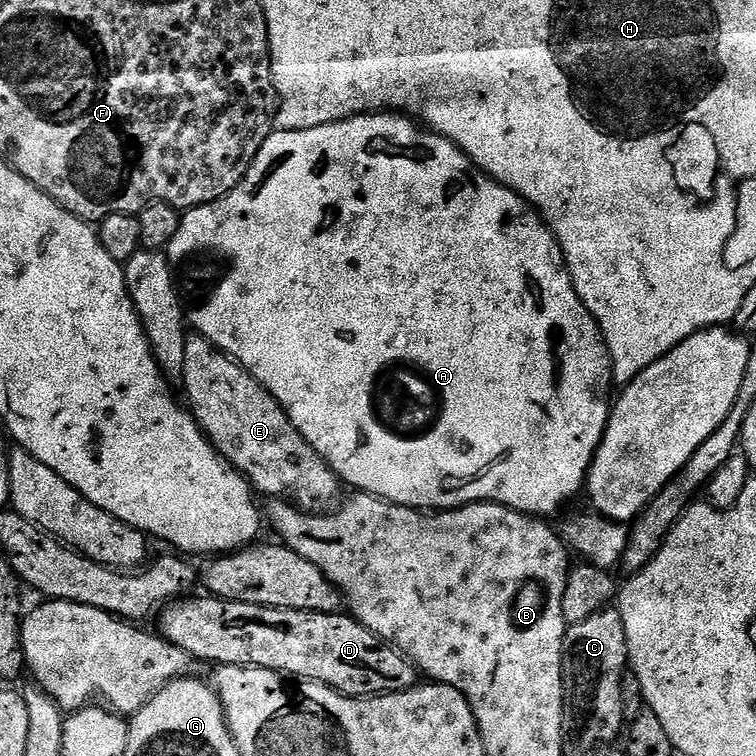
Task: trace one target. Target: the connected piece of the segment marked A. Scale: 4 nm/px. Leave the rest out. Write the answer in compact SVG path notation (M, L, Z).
M391 110L351 116L349 120L339 120L326 126L314 126L310 130L273 131L272 136L266 138L262 150L258 150L258 154L254 158L250 170L242 178L242 182L238 182L238 186L234 190L230 190L230 194L209 204L200 204L197 208L187 209L181 215L180 225L173 240L167 246L166 255L173 265L180 266L183 260L188 260L191 256L198 255L199 252L217 252L218 255L225 256L228 260L216 258L208 268L200 268L197 272L188 268L185 272L177 271L175 273L180 298L185 313L190 317L191 327L193 324L196 327L193 329L199 335L206 337L220 352L225 352L233 360L237 360L276 399L290 418L290 422L294 422L294 426L302 434L302 438L306 438L306 442L310 442L310 446L314 446L314 450L318 450L320 457L332 467L334 474L347 487L349 484L356 492L369 492L380 500L388 500L392 504L401 504L407 508L447 510L463 508L466 504L491 502L537 518L552 518L548 516L554 515L567 500L574 499L579 492L581 495L592 459L596 457L596 451L608 425L610 411L608 395L611 394L612 388L614 389L612 359L608 353L604 335L598 322L590 314L590 310L586 310L582 298L578 298L578 290L574 290L574 282L568 273L560 244L545 224L544 219L540 217L539 212L520 193L515 192L513 188L506 187L505 184L499 184L482 169L476 167L470 157L454 142L421 126L415 119Z

